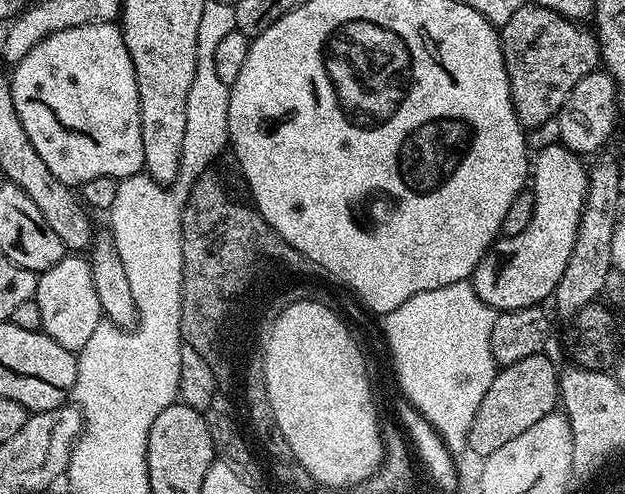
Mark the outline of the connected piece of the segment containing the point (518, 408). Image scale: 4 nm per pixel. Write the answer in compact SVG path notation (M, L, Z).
M542 353L523 357L523 361L515 361L498 370L495 381L491 381L491 389L487 389L479 405L479 413L475 413L475 421L471 421L470 452L474 451L478 457L495 453L495 449L531 429L535 421L543 421L543 417L554 414L559 403L559 370L547 356Z

